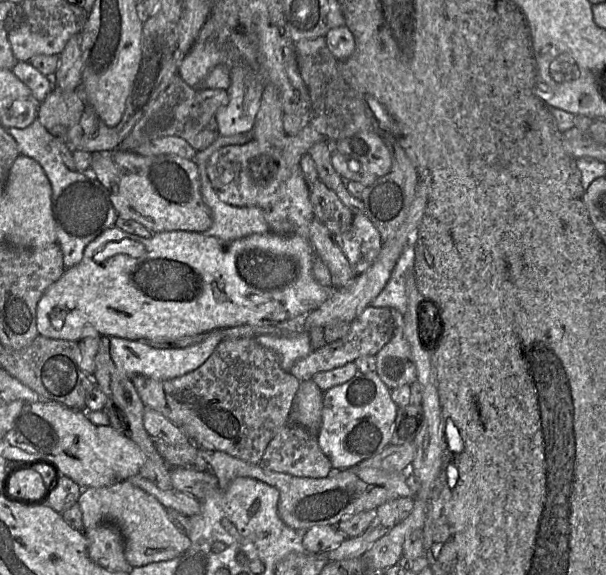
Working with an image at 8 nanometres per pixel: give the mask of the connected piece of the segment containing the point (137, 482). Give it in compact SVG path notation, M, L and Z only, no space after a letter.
M139 473L131 476L127 480L129 480L134 486L155 497L166 509L176 510L189 518L200 512L200 501L184 492L174 488L161 490Z

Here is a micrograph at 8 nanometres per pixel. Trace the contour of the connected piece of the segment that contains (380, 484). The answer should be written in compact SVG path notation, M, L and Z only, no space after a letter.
M202 449L209 470L218 480L218 488L226 489L238 477L262 481L279 491L278 515L289 527L308 530L314 526L336 526L341 520L354 514L376 509L383 503L400 497L413 497L406 482L407 472L387 472L372 467L354 466L334 470L325 478L297 477L273 472L221 451Z

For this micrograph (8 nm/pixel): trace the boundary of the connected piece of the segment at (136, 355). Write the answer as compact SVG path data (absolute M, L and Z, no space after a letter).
M223 329L209 332L201 342L182 348L158 347L136 340L117 336L110 337L110 354L117 369L131 379L134 375L144 375L158 380L172 379L187 374L200 367L223 341Z

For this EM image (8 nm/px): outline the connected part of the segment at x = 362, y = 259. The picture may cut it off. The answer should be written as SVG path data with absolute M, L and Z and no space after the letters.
M355 214L350 229L334 240L356 276L372 265L382 246L379 232L363 214Z

